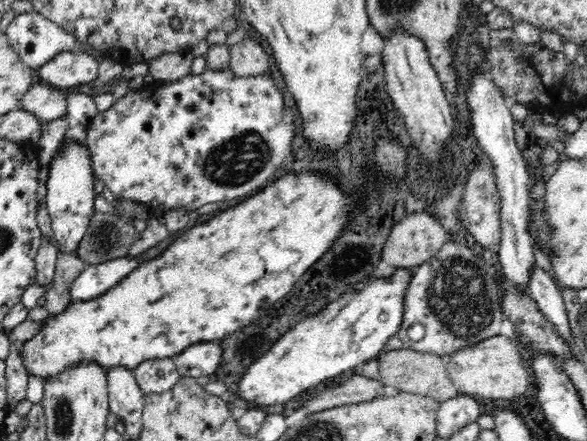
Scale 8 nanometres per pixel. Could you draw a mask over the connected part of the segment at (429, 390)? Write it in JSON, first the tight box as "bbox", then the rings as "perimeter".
{"bbox":[378,348,462,402],"perimeter":[[[403,348],[388,350],[378,356],[379,377],[383,385],[396,387],[401,393],[408,392],[414,395],[428,396],[438,402],[448,400],[462,394],[450,380],[446,367],[446,359],[434,353],[420,353]]]}

